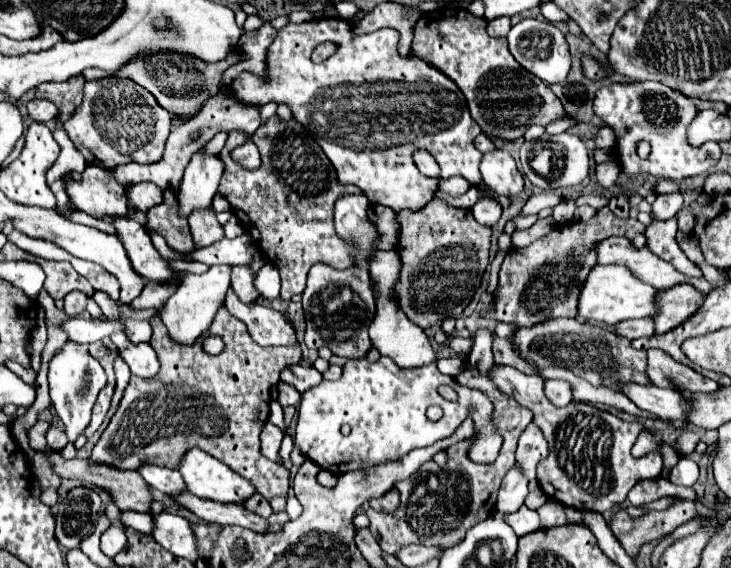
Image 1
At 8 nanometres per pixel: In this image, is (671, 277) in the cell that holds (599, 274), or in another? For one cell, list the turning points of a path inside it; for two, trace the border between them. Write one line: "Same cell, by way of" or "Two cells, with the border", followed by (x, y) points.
Two cells, with the border (596, 263), (602, 265), (623, 265), (631, 271), (631, 274), (638, 281), (651, 285), (657, 290)

